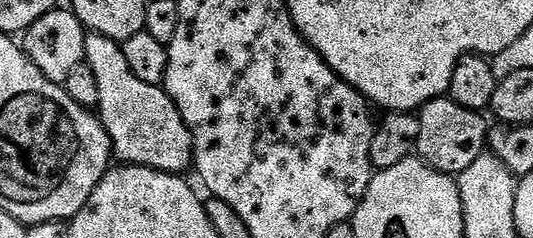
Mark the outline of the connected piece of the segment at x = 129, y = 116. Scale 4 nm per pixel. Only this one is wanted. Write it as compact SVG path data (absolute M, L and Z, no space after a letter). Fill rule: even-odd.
M86 34L85 62L91 73L95 73L99 85L99 105L95 111L107 129L114 156L122 164L150 167L168 175L181 175L190 170L193 167L193 138L164 86L139 81L127 66L121 44L102 35Z

